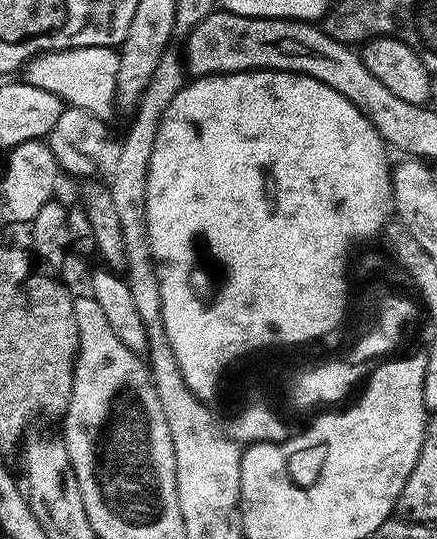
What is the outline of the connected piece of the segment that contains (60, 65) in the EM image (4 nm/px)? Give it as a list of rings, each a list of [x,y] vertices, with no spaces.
[[[80,46],[68,50],[52,50],[41,52],[39,56],[33,56],[26,61],[21,69],[20,76],[23,81],[32,86],[40,86],[40,90],[49,90],[60,97],[63,105],[71,108],[79,108],[88,114],[92,114],[98,120],[109,121],[110,115],[115,115],[114,83],[116,82],[116,70],[118,69],[118,54],[115,49],[104,46]]]

